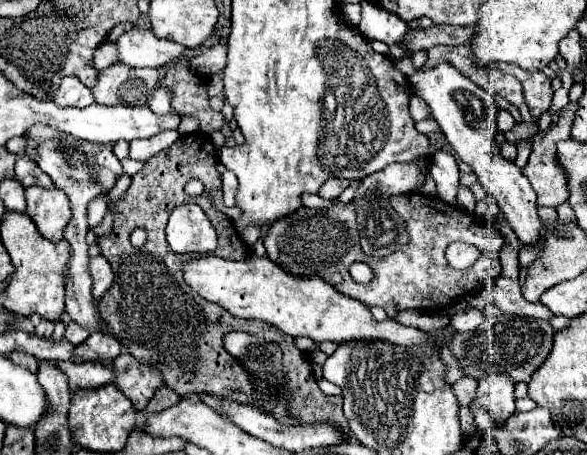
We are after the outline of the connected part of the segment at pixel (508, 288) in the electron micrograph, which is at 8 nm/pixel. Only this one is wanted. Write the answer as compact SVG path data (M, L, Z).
M497 277L495 287L493 287L493 305L497 305L503 313L511 313L511 315L521 315L521 317L533 317L533 319L545 319L549 321L553 315L549 313L549 309L543 309L543 305L537 303L529 303L521 297L519 291L519 281L513 279L505 279L505 277Z

